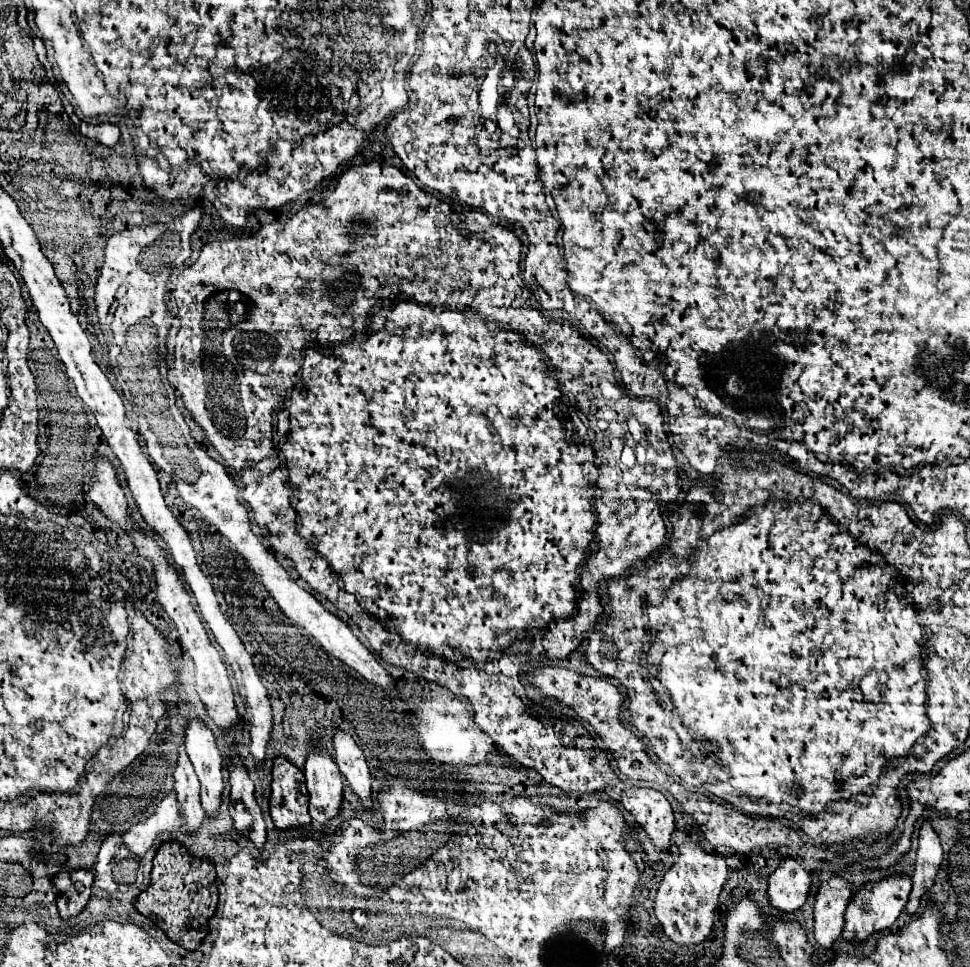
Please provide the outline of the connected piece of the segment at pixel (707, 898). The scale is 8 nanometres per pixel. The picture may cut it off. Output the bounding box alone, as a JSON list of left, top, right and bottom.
[654,843,728,945]

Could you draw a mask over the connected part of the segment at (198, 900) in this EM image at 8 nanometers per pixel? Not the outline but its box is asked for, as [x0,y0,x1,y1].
[134,841,218,951]

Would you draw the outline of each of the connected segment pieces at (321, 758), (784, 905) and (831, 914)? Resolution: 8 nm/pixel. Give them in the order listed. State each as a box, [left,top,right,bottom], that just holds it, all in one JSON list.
[[304,753,344,825],[768,859,810,913],[814,877,852,949]]

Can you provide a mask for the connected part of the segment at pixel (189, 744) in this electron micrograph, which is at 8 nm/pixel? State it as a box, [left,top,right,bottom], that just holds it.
[186,719,222,817]

